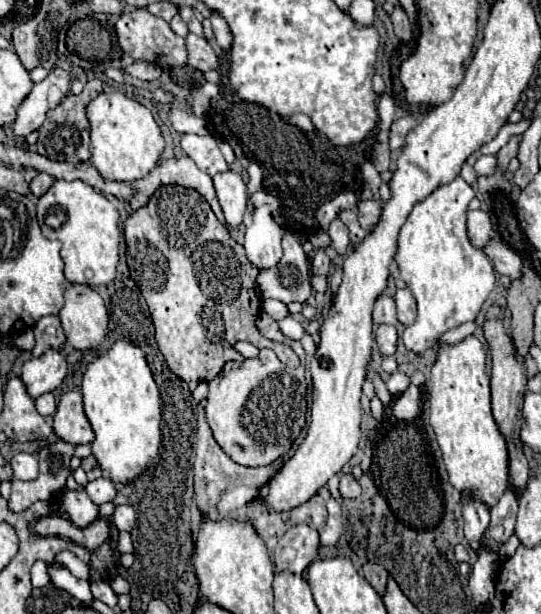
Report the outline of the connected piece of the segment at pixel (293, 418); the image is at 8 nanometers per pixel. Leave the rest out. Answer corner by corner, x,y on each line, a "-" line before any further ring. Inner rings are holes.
267,313
259,315
257,327
269,339
291,345
301,357
301,367
291,369
281,363
271,349
259,349
259,355
255,359
229,361
223,367
223,373
209,383
209,395
203,401
207,423
213,431
215,441
235,463
247,467
269,465
281,455
285,455
291,449
293,441
301,435
307,413
305,351
301,343
285,337
277,321
-
241,423
249,423
249,429
245,429

